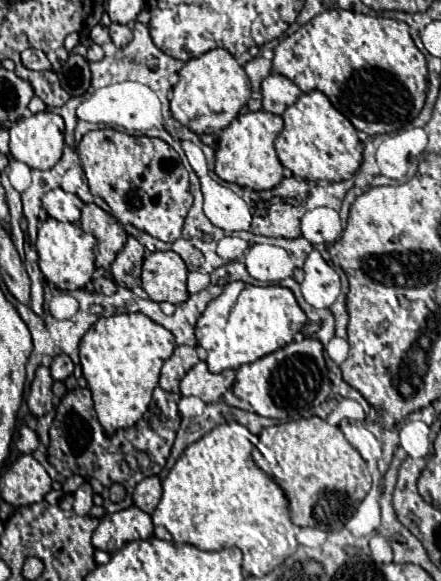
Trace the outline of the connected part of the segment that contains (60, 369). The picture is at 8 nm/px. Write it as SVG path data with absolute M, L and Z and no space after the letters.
M65 354L55 356L55 360L51 364L51 376L53 376L53 380L65 380L71 374L73 374L73 362L71 362L71 358L65 356Z

